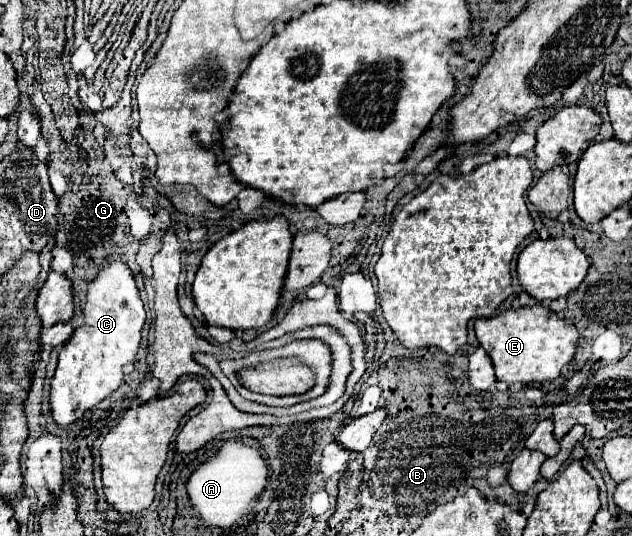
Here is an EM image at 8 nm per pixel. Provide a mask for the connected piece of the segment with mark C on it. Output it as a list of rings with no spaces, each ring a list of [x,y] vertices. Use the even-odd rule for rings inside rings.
[[[121,259],[105,261],[99,267],[93,281],[89,281],[83,317],[85,317],[85,323],[81,327],[77,327],[75,333],[63,345],[63,349],[59,353],[59,363],[57,363],[55,375],[51,379],[51,397],[49,397],[51,413],[59,425],[67,425],[67,423],[81,419],[83,411],[91,409],[93,405],[103,401],[109,393],[113,393],[123,381],[123,369],[135,359],[135,353],[137,353],[137,347],[141,341],[143,323],[145,323],[145,309],[143,309],[143,301],[139,297],[139,289],[135,285],[135,275]]]

